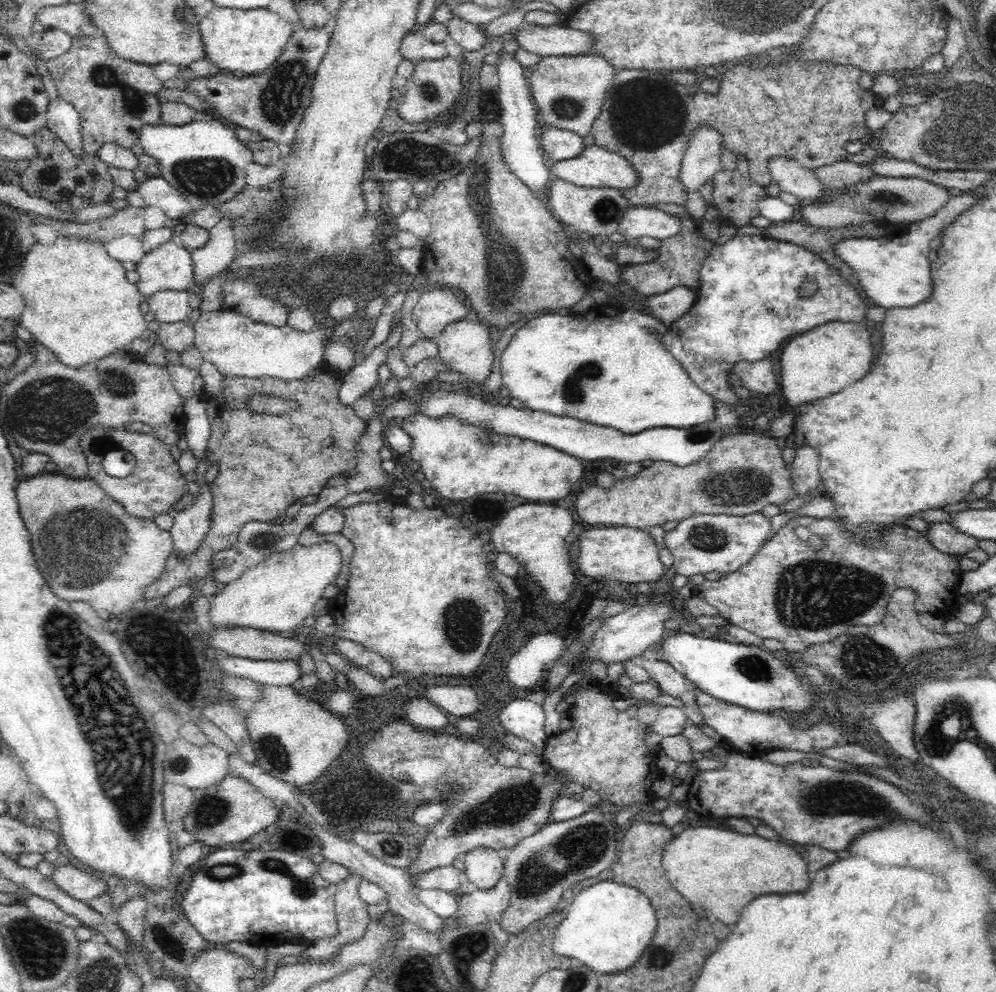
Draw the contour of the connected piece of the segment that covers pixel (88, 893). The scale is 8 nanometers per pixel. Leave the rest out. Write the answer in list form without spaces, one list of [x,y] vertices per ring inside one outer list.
[[[72,865],[55,867],[50,879],[60,891],[82,902],[88,902],[104,894],[106,890],[106,884],[96,874],[83,867]]]

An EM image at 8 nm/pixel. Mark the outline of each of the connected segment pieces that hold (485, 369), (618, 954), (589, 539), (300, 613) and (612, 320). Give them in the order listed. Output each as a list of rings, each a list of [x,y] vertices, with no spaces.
[[[467,317],[448,324],[435,339],[439,361],[446,364],[449,369],[460,372],[463,378],[468,378],[467,384],[482,384],[488,378],[493,368],[494,342],[490,328],[476,322],[476,318]]]
[[[614,881],[597,882],[577,892],[565,913],[553,938],[553,951],[590,967],[598,976],[632,966],[656,930],[650,899],[637,888]]]
[[[596,526],[583,530],[576,541],[580,549],[577,559],[578,571],[588,579],[602,581],[605,585],[612,580],[624,584],[648,584],[659,580],[664,574],[664,567],[658,559],[660,546],[642,529]]]
[[[297,543],[290,552],[272,554],[268,560],[264,560],[246,570],[238,580],[226,584],[225,588],[218,591],[210,601],[210,622],[215,629],[219,628],[252,628],[272,633],[292,632],[300,627],[304,620],[312,616],[316,602],[320,600],[322,593],[331,582],[335,581],[340,574],[341,553],[334,544],[320,544],[304,548]]]
[[[592,308],[586,313],[572,312],[568,315],[561,316],[558,313],[542,312],[535,318],[528,320],[519,330],[517,330],[512,340],[508,343],[501,359],[501,373],[503,386],[510,390],[510,396],[517,398],[523,403],[523,406],[531,411],[544,411],[556,416],[570,417],[576,420],[586,421],[590,424],[596,424],[604,428],[616,428],[624,434],[638,434],[645,431],[646,428],[660,428],[668,426],[670,428],[690,428],[696,424],[702,424],[706,420],[714,418],[714,399],[707,392],[704,392],[693,380],[690,375],[682,368],[682,365],[674,359],[672,353],[668,352],[661,342],[662,332],[666,332],[661,321],[648,315],[646,312],[631,311],[625,309],[610,308]]]

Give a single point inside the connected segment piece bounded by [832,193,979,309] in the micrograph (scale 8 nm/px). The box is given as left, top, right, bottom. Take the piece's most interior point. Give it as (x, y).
(894, 272)

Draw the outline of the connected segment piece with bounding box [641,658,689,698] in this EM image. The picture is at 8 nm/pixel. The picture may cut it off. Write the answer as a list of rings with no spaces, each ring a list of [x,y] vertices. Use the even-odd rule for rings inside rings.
[[[642,658],[642,667],[651,676],[651,679],[658,683],[658,688],[662,694],[679,698],[689,687],[685,681],[685,676],[679,674],[670,663],[665,660],[644,659]]]

